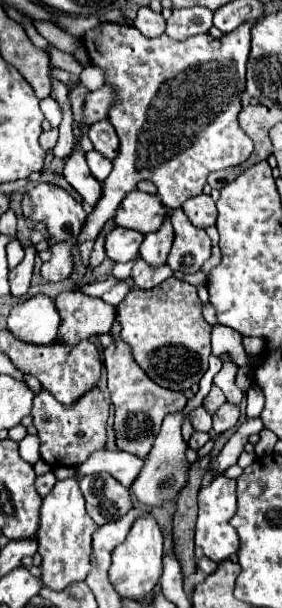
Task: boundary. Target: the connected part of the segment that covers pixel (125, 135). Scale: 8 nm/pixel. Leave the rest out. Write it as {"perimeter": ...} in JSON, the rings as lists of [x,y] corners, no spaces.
{"perimeter":[[[101,23],[99,27],[85,31],[83,45],[89,55],[89,63],[105,73],[105,85],[111,85],[117,95],[113,107],[107,113],[107,121],[113,125],[119,137],[119,155],[113,161],[113,171],[103,181],[103,197],[91,209],[79,239],[51,245],[53,257],[41,267],[43,279],[65,281],[69,277],[73,269],[73,247],[81,241],[95,239],[103,225],[113,219],[125,195],[131,193],[139,181],[153,181],[163,205],[169,209],[177,209],[189,197],[195,197],[203,191],[209,173],[235,167],[251,155],[253,143],[237,123],[237,115],[241,111],[241,93],[245,91],[245,63],[249,57],[251,27],[253,23],[243,23],[235,31],[225,33],[221,39],[213,39],[209,33],[203,33],[193,35],[185,41],[171,39],[165,33],[161,37],[149,39],[141,35],[133,25],[117,23]]]}

